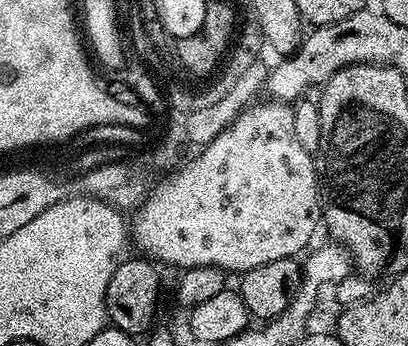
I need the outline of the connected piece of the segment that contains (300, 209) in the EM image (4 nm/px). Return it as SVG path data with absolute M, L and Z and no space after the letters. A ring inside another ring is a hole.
M271 99L265 100L265 102L265 105L258 105L259 103L252 103L247 109L244 110L243 113L240 113L236 118L234 118L233 121L228 126L226 126L225 129L220 134L218 134L212 142L210 142L206 146L203 146L203 148L201 148L199 152L197 152L200 154L198 154L197 157L193 159L193 161L186 162L187 160L185 160L183 164L179 166L179 168L177 168L175 171L172 171L177 171L177 173L170 174L169 177L166 178L165 181L157 187L157 189L155 186L155 188L153 188L151 192L149 192L147 196L145 196L144 202L141 203L141 205L138 206L138 208L135 210L134 216L136 216L136 218L134 218L133 221L131 218L130 221L131 244L135 246L135 248L137 245L137 247L140 248L137 250L139 250L139 252L143 254L143 256L159 263L161 266L177 265L177 270L180 271L189 269L190 267L214 267L215 269L223 269L225 274L228 275L232 275L232 273L236 273L235 275L243 275L245 273L249 273L254 267L262 267L262 263L274 263L274 259L286 259L287 257L295 258L297 255L303 254L305 250L307 250L309 246L313 244L313 242L311 243L312 236L315 235L316 228L319 230L322 225L322 214L320 212L320 182L318 180L317 162L314 160L313 154L307 153L304 150L304 148L302 148L300 144L298 144L298 139L294 135L294 115L292 114L292 105L282 101L274 101Z

